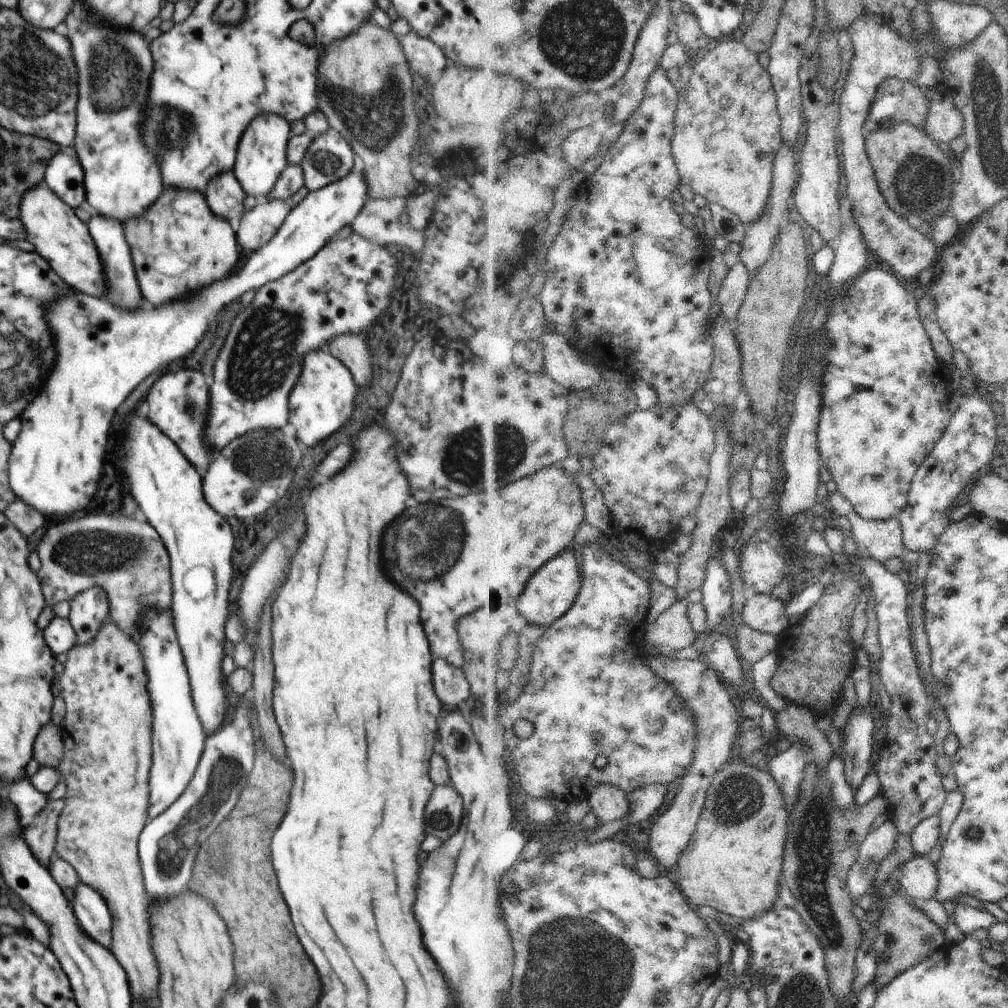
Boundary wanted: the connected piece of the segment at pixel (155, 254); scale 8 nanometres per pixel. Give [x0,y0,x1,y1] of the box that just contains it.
[124,187,241,306]

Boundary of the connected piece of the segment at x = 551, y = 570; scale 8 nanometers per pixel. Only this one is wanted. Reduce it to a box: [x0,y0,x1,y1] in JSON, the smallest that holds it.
[519,548,582,628]

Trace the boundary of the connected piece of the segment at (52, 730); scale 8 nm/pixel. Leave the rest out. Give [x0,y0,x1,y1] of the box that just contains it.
[33,722,63,769]

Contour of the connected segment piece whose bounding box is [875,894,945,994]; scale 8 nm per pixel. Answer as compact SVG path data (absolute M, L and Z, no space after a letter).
M892 895L884 916L875 935L875 951L878 955L879 969L875 978L875 988L880 994L899 976L905 975L911 968L925 963L929 956L944 946L944 929L939 927L928 914L920 910L912 896Z

